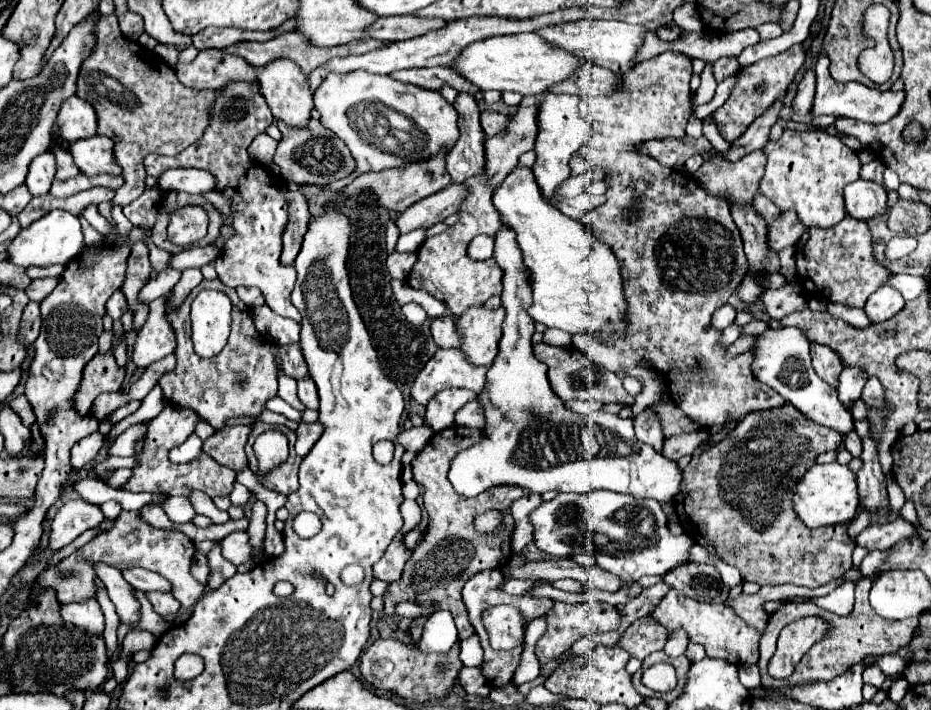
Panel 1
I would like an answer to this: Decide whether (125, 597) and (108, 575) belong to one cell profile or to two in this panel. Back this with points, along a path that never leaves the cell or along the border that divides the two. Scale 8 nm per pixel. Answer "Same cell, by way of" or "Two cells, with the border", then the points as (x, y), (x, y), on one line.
Same cell, by way of (125, 590)

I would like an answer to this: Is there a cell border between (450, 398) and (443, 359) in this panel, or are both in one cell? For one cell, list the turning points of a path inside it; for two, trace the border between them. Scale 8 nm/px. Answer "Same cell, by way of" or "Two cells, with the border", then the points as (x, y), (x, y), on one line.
Two cells, with the border (426, 406), (427, 403), (429, 403), (429, 401), (436, 395), (436, 392), (448, 388), (470, 389), (473, 393), (476, 393), (476, 396)

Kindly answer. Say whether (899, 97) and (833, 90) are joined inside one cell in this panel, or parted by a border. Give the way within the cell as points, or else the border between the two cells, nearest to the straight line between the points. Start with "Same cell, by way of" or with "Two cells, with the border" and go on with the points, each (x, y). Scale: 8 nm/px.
Same cell, by way of (876, 100), (844, 97), (833, 91)

